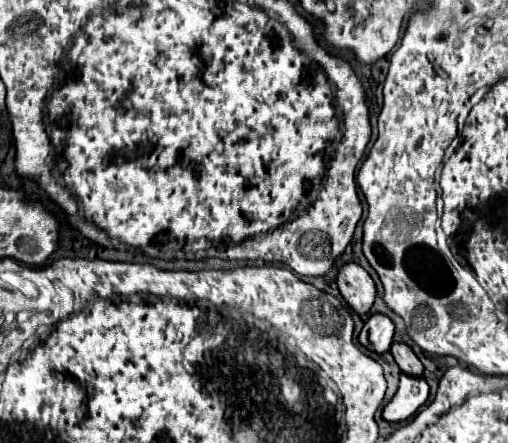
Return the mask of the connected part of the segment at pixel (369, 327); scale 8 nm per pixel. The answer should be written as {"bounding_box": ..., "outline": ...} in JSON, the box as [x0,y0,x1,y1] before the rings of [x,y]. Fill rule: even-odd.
{"bounding_box":[358,313,394,353],"outline":[[[376,313],[364,323],[358,339],[360,345],[366,347],[368,351],[388,353],[392,345],[392,337],[394,337],[394,323],[386,315]]]}

